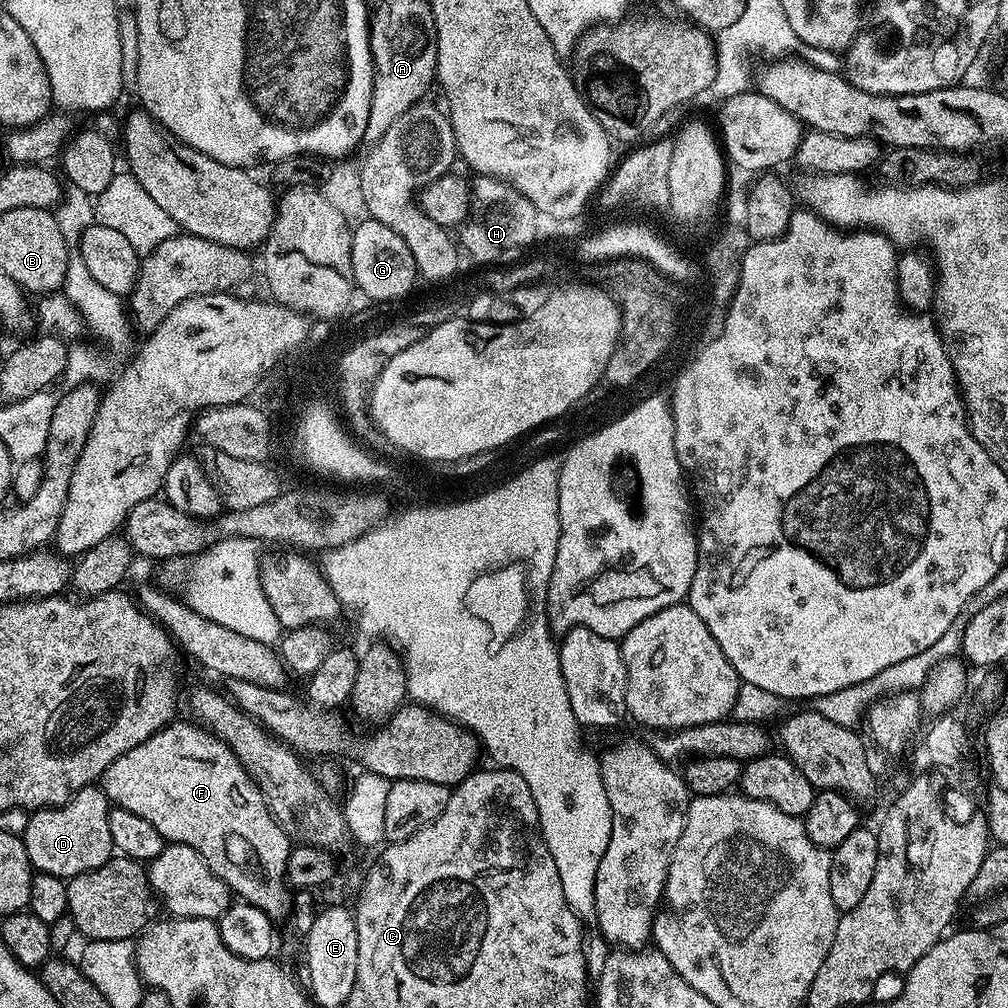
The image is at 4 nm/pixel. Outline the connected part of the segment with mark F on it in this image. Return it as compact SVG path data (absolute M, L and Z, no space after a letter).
M169 723L146 742L134 746L122 758L118 758L105 770L102 777L104 793L113 805L146 818L154 830L168 844L185 844L198 850L206 866L222 882L227 884L241 901L253 904L269 916L273 922L287 917L294 903L293 893L286 883L288 856L292 853L293 841L278 826L270 814L258 786L246 774L238 758L228 746L207 728L195 723Z

